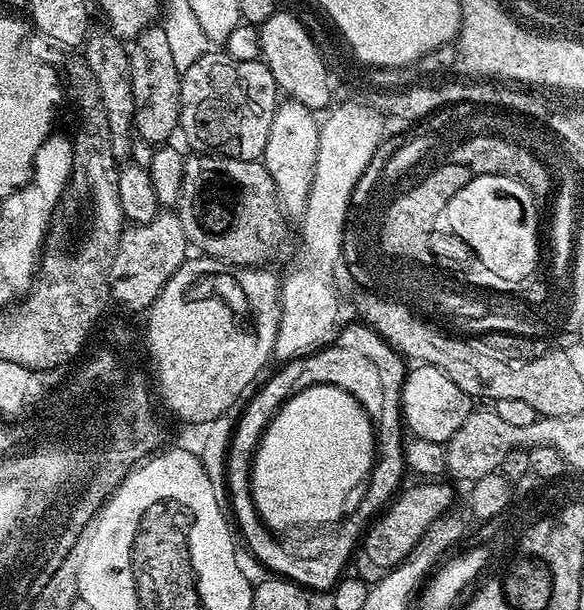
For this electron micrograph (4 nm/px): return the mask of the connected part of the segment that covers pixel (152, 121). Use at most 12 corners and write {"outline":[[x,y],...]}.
{"outline":[[162,26],[129,48],[135,131],[163,146],[179,128],[181,82]]}

